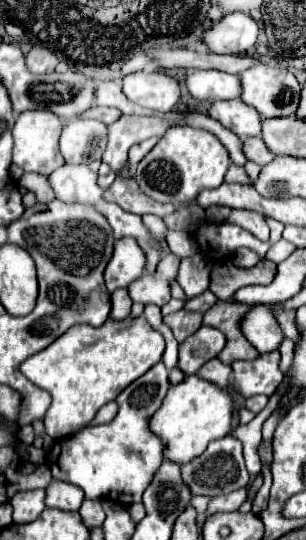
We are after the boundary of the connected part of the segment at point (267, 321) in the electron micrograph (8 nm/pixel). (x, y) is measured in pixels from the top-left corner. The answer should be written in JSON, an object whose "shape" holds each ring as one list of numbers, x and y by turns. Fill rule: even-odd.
{"shape":[[251,305,241,319,241,331,259,353,279,349,283,341,283,331,267,305]]}

